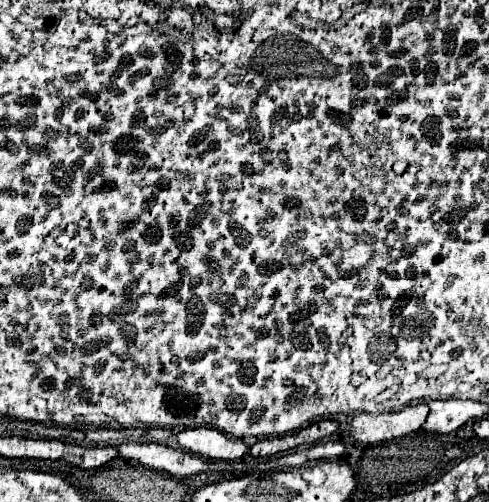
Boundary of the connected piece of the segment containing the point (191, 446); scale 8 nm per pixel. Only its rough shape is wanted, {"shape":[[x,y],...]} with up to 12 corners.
{"shape":[[209,426],[179,432],[187,454],[237,460],[249,452]]}

